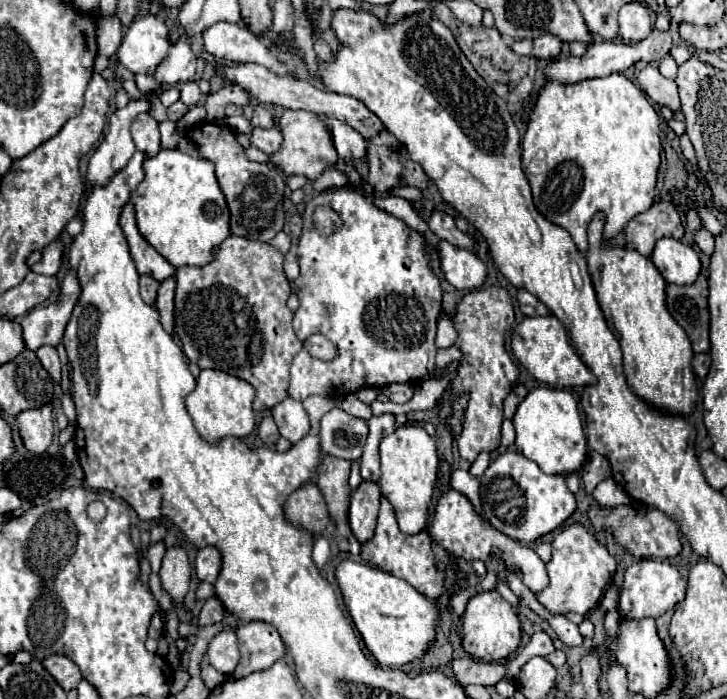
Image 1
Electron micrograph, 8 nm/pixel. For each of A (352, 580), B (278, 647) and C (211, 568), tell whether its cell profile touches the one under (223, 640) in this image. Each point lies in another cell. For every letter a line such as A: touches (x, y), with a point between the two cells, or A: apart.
A: apart
B: touches (239, 650)
C: apart

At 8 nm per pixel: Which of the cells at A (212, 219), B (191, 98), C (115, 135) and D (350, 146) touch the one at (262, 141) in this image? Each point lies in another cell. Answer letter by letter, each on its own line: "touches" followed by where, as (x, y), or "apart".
A: apart
B: apart
C: apart
D: apart

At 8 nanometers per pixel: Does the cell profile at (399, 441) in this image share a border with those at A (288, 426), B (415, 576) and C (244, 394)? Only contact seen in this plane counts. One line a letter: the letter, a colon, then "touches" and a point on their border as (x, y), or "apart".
A: apart
B: touches (397, 521)
C: apart

